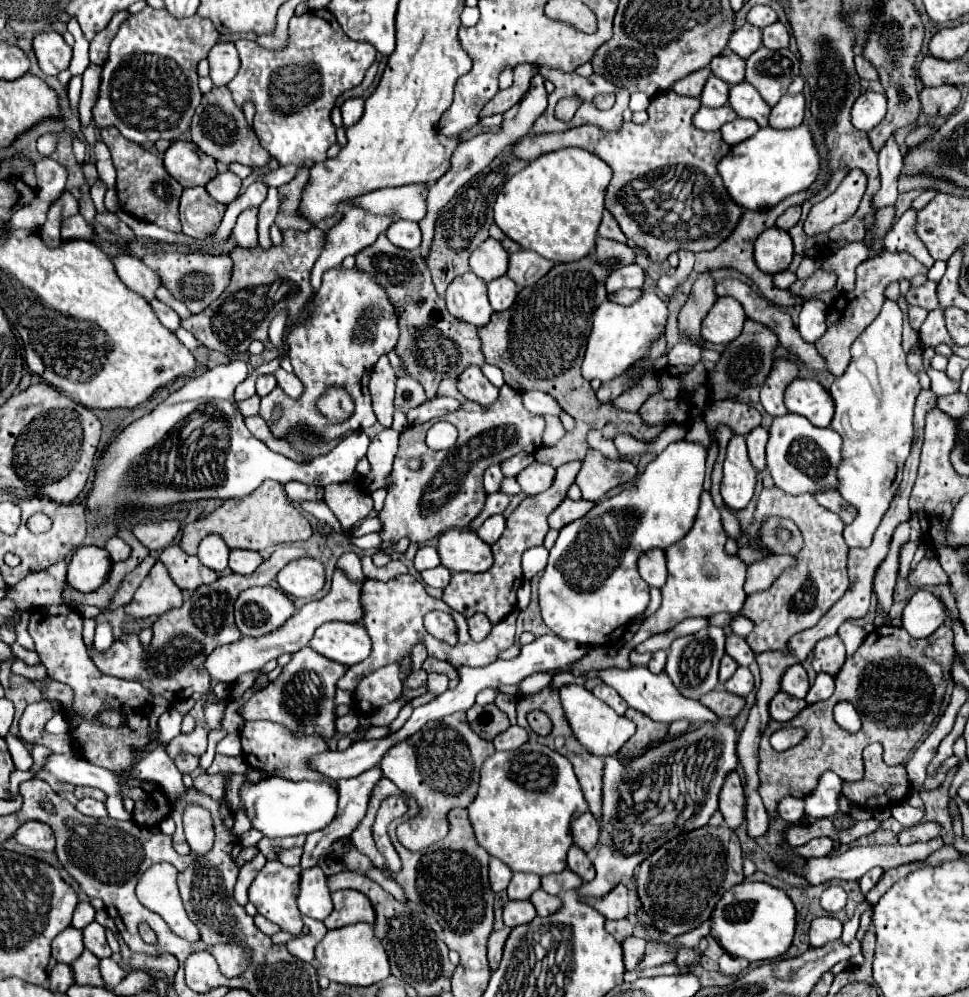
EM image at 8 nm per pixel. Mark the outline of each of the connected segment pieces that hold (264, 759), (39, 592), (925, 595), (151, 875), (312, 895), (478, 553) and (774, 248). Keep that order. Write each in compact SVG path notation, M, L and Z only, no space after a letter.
M245 721L245 727L241 731L241 741L245 745L243 747L243 759L249 765L255 765L255 767L261 767L261 769L267 769L267 771L277 771L281 777L291 779L291 781L323 779L321 773L315 773L305 765L307 757L317 755L321 751L327 751L327 745L325 745L325 741L321 737L293 735L293 733L289 733L287 727L281 727L281 725L271 723L271 721L255 721L255 723Z
M59 559L53 567L27 575L9 591L7 597L11 597L19 609L65 605L63 599L63 591L67 587L65 573L67 573L67 561Z
M919 589L907 603L903 611L903 629L915 639L929 637L947 621L945 603L933 593Z
M169 863L151 865L137 883L137 899L157 915L161 915L174 933L187 941L197 941L199 931L189 921L179 889L177 889L177 869Z
M318 865L305 870L302 874L297 907L301 915L307 915L319 921L323 921L333 911L327 877Z
M449 529L439 537L437 545L441 565L449 571L471 571L483 573L493 563L491 547L479 539L475 531Z
M777 227L763 231L755 241L755 263L763 273L785 271L793 259L793 241L787 231Z

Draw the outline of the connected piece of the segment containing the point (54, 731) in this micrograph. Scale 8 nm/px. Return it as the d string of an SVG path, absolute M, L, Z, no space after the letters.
M55 715L53 719L49 719L49 723L45 723L45 733L49 733L49 735L59 735L59 733L67 733L67 731L69 731L69 725L63 715Z

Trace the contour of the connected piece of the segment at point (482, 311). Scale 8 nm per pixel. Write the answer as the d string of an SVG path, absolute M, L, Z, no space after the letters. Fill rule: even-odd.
M465 273L453 279L447 289L445 301L453 317L475 327L483 327L485 323L489 323L493 313L487 299L487 285L475 273Z

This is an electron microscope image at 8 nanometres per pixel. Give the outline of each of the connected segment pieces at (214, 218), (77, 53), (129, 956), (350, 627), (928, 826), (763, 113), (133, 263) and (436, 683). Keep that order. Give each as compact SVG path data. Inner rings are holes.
M193 187L185 189L181 195L181 225L183 233L195 239L205 239L213 235L223 219L227 205L217 203L205 187Z
M75 19L69 21L67 31L75 37L75 45L73 45L73 59L69 65L69 71L73 75L81 75L87 67L89 67L89 41L85 39L81 27L75 23Z
M117 935L116 938L119 938L119 945L121 945L121 957L123 957L123 961L127 963L127 965L131 965L131 967L149 967L149 969L159 969L159 971L165 971L167 973L167 977L171 979L175 973L177 973L177 959L173 957L173 955L169 955L169 953L165 953L165 955L137 955L137 953L133 953L133 951L129 951L129 947L127 947L127 943L120 935Z
M341 621L321 625L315 631L311 645L317 653L347 667L361 663L371 653L371 639L365 627Z
M919 823L915 827L903 829L897 837L899 837L901 845L911 845L911 843L917 843L917 841L929 841L935 835L939 835L939 825L937 823Z
M743 81L739 85L731 85L729 105L739 117L749 117L759 123L759 127L767 127L771 107L761 99L759 91L751 87L751 83Z
M123 253L123 255L113 257L113 265L115 265L119 279L129 289L143 295L147 301L151 301L155 297L155 289L161 283L161 279L141 259L137 259L135 255Z
M429 673L427 685L429 685L429 691L441 695L449 687L449 677L447 675L441 675L441 673Z

